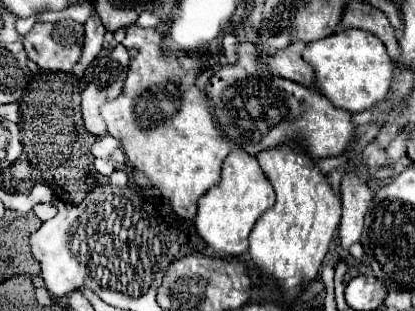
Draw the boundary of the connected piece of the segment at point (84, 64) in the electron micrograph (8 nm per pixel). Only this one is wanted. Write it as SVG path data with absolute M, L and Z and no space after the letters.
M91 17L85 23L85 49L83 49L83 57L81 61L75 65L73 73L85 73L85 69L89 67L89 63L97 57L97 53L103 47L103 35L105 35L105 27L97 17Z

